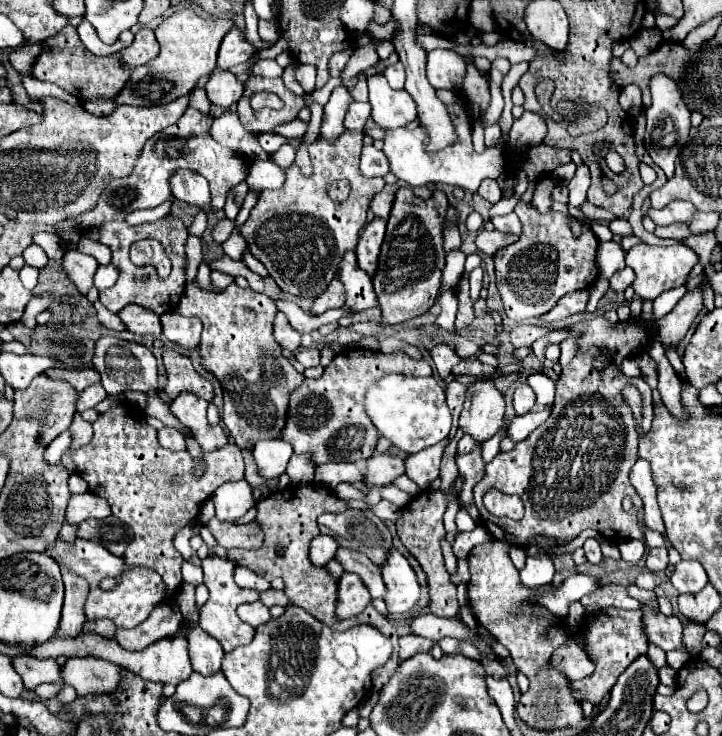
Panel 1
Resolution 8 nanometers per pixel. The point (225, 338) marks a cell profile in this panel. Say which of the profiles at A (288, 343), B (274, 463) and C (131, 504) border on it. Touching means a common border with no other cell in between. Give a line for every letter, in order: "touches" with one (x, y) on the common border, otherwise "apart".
A: touches (273, 333)
B: touches (265, 437)
C: touches (236, 444)

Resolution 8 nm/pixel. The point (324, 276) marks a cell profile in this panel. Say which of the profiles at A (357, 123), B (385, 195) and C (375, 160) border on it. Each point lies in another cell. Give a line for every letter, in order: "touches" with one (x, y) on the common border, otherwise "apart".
A: touches (354, 130)
B: touches (374, 195)
C: touches (360, 168)

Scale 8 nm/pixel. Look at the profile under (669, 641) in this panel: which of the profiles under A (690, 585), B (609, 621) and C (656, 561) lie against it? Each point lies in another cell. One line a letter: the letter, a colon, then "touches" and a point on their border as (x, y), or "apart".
A: apart
B: touches (642, 627)
C: apart

